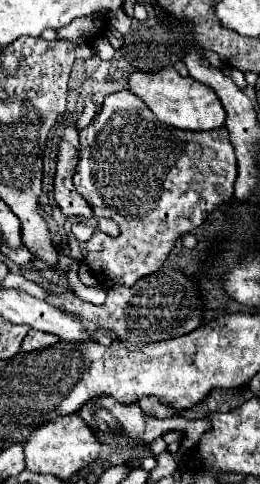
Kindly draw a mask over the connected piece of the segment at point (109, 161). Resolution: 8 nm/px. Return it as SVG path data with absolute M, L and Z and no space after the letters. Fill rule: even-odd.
M130 90L114 92L104 98L102 110L92 118L92 122L80 130L80 162L74 174L74 186L92 208L92 218L84 220L84 224L92 226L94 234L88 242L78 242L74 236L68 236L66 242L60 242L58 252L86 264L102 288L130 288L140 278L162 268L174 248L174 242L204 222L204 212L210 214L222 202L232 198L234 180L236 158L224 126L208 132L176 130L162 124ZM100 218L112 218L118 222L122 234L118 238L110 238L96 230Z

